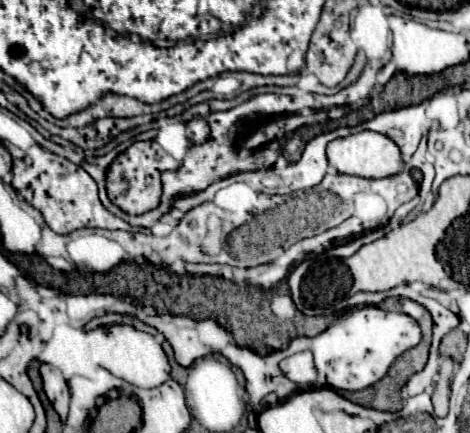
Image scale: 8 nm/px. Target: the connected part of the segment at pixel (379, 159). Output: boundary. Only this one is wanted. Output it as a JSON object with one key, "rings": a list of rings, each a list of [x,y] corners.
{"rings":[[[360,131],[356,135],[332,141],[328,145],[328,161],[338,173],[364,177],[364,179],[382,179],[382,177],[398,175],[404,165],[398,145],[386,135],[380,135],[374,131]]]}

